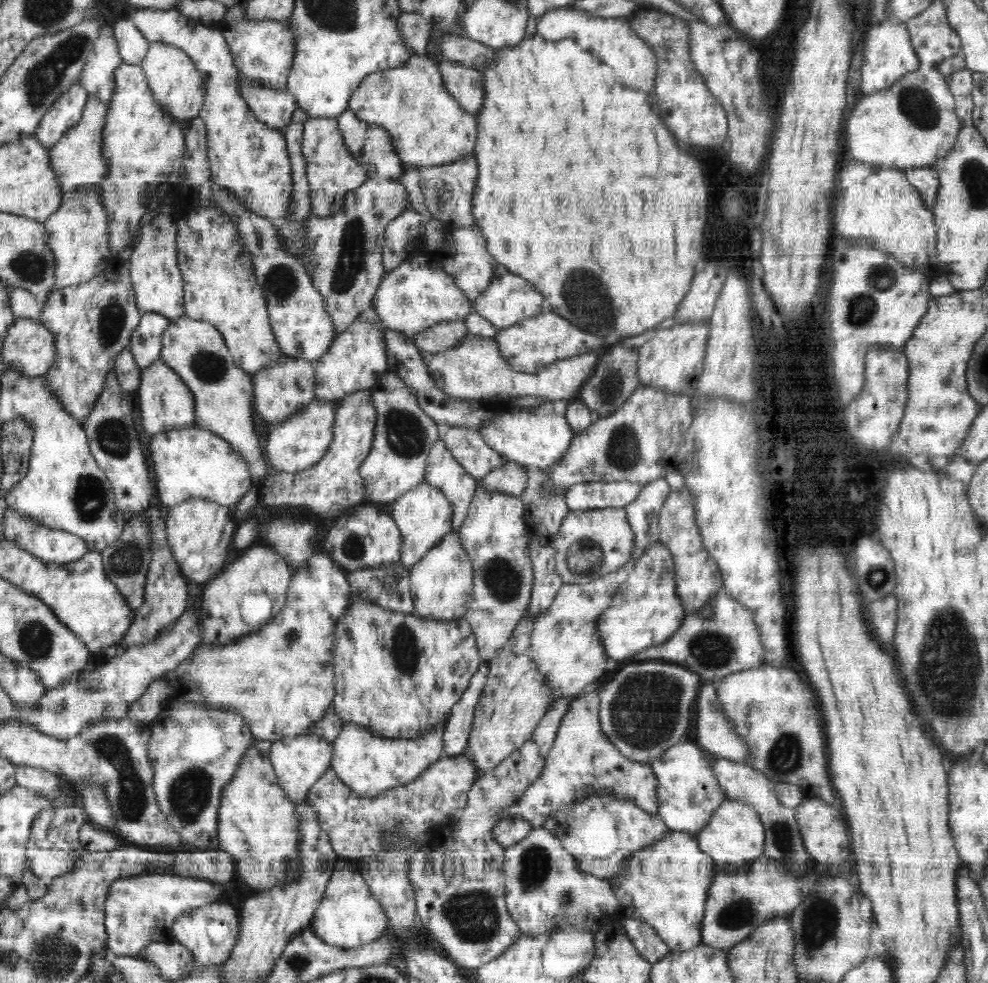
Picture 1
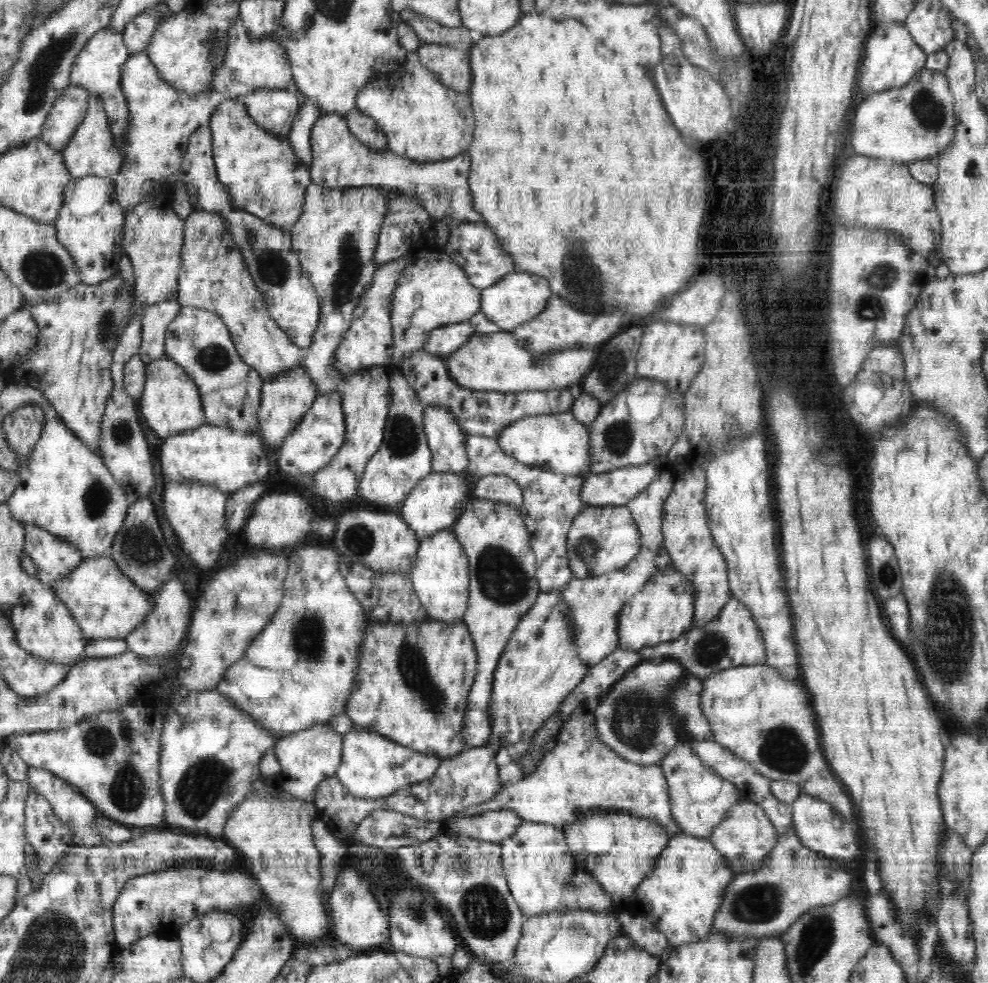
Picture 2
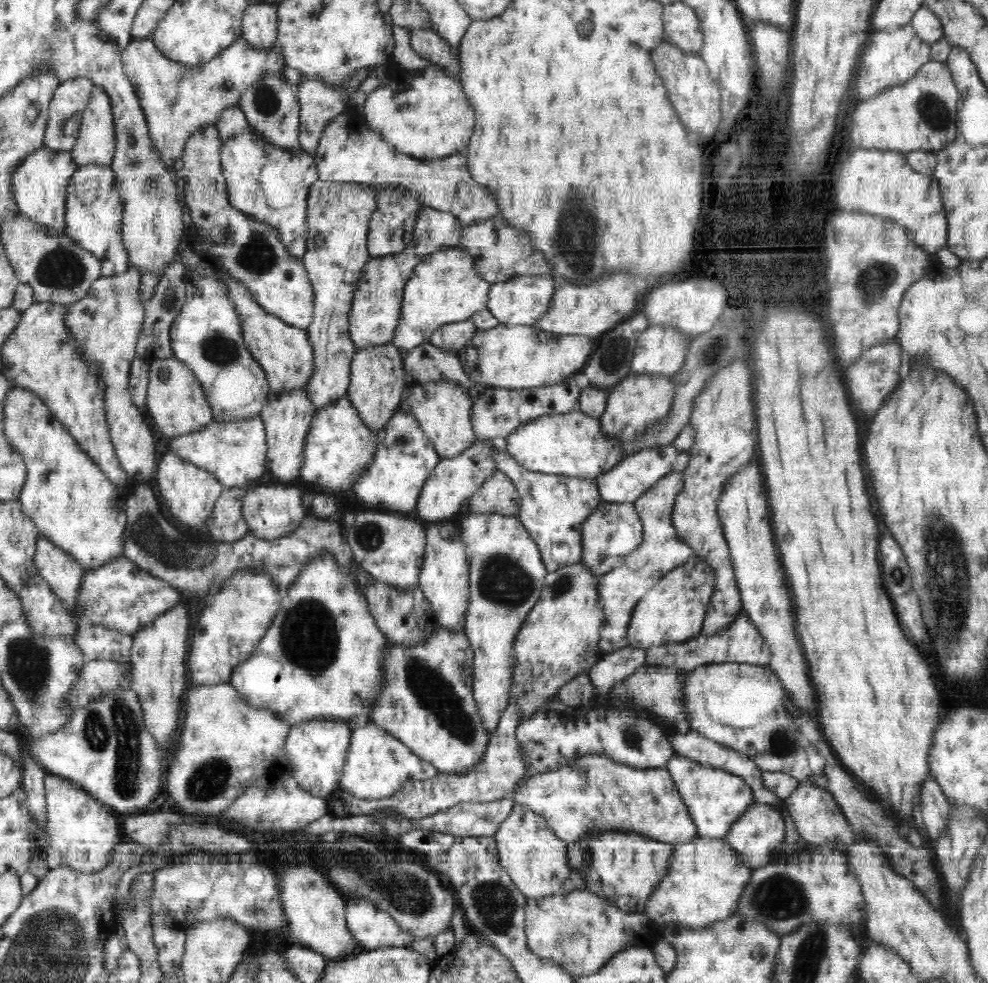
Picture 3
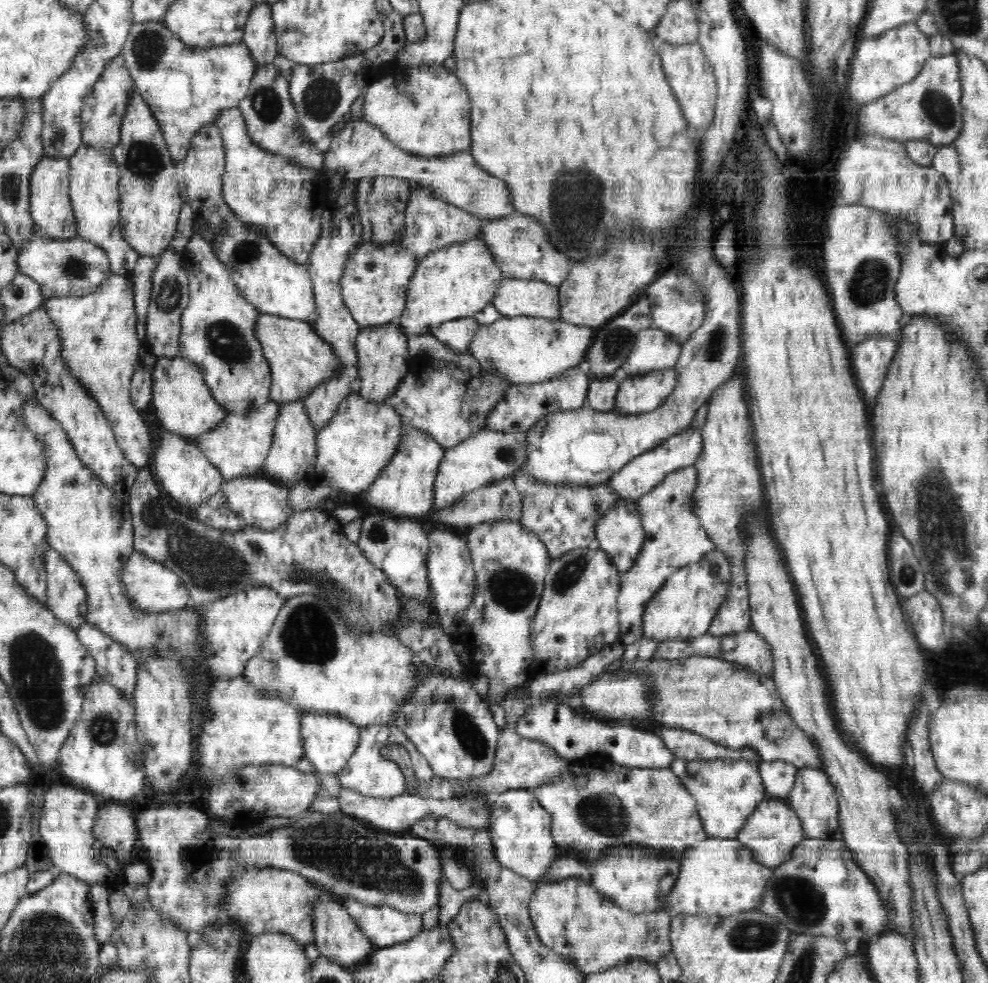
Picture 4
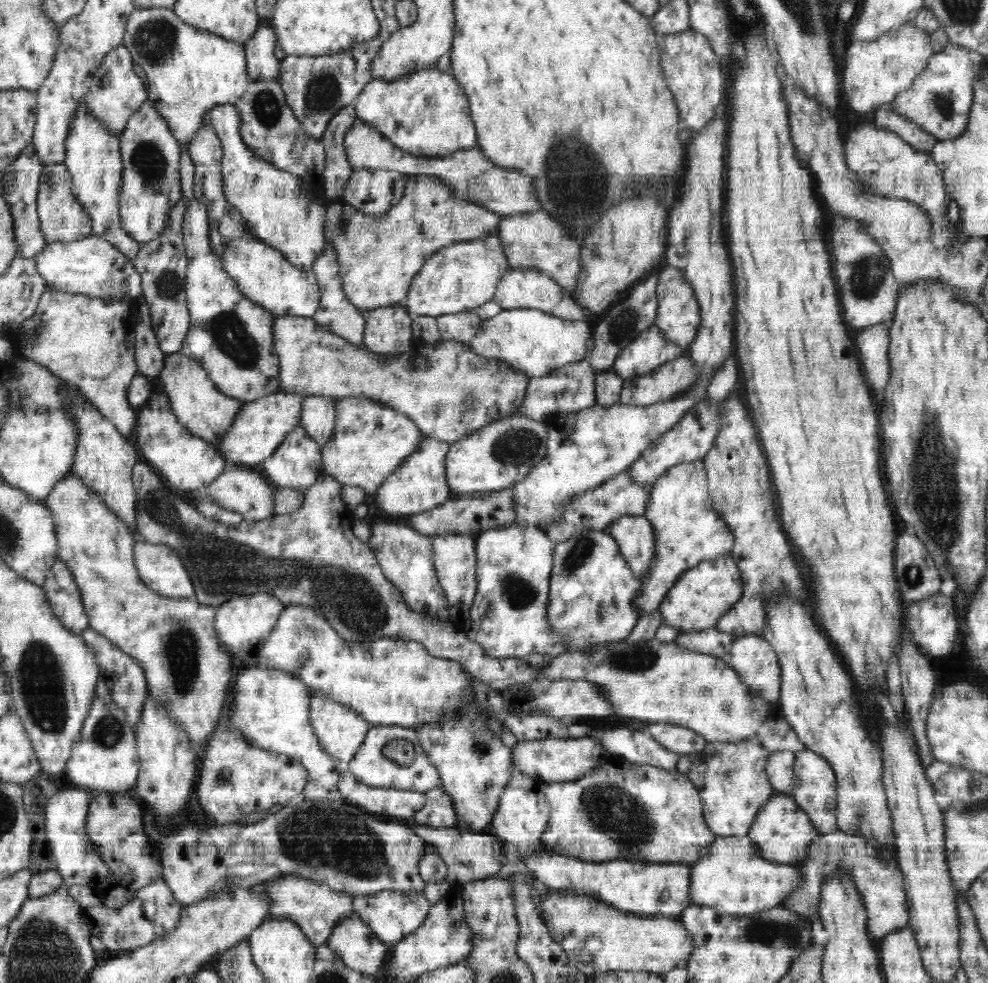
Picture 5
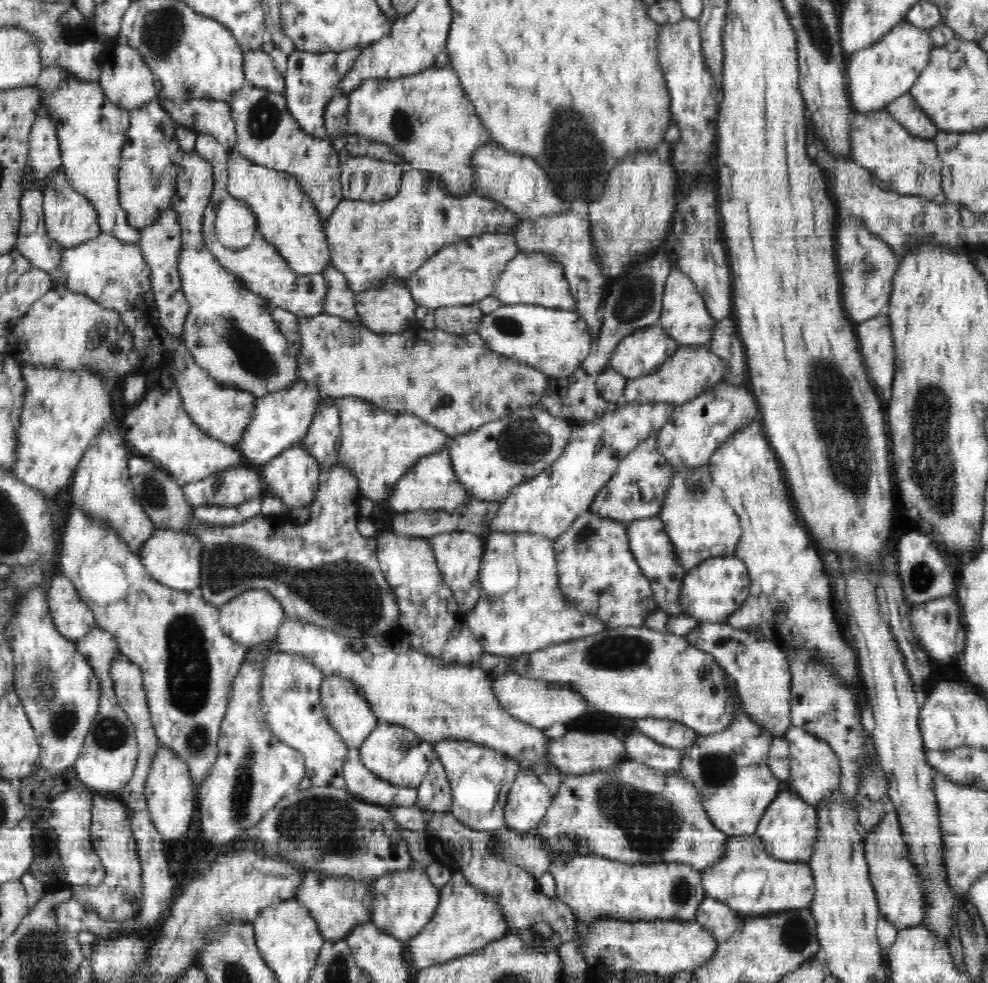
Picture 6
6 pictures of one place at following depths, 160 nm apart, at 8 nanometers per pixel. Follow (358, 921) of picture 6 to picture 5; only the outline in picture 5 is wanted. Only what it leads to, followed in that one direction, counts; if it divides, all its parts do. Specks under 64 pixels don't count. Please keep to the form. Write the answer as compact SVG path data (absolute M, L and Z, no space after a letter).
M284 875L271 881L262 881L259 883L259 888L267 892L268 919L270 917L283 918L283 920L296 923L306 935L306 939L316 947L328 942L335 924L346 917L349 918L349 914L353 912L354 896L352 894L332 890L328 885L316 880L296 875Z

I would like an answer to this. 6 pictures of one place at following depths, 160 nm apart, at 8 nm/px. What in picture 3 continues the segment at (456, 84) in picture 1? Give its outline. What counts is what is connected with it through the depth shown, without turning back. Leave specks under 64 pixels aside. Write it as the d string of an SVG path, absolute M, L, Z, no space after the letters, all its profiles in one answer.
M412 29L410 42L415 54L427 64L444 71L454 70L455 76L459 76L459 59L452 57L458 49L450 47L434 30Z

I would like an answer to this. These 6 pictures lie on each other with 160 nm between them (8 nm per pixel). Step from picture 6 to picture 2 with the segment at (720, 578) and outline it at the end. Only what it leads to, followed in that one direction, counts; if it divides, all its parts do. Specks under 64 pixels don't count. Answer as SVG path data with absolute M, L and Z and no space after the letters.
M672 566L654 573L620 609L617 648L639 651L644 647L676 640L688 629L694 628L693 594L694 587Z

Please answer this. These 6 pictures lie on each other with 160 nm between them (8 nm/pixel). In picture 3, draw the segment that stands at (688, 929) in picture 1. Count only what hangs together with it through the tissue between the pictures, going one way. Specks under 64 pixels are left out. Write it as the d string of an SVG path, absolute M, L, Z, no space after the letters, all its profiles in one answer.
M702 838L673 846L670 866L666 876L651 892L643 913L661 928L681 926L690 930L702 930L713 922L734 914L742 889L750 880L752 871L734 849L720 839Z

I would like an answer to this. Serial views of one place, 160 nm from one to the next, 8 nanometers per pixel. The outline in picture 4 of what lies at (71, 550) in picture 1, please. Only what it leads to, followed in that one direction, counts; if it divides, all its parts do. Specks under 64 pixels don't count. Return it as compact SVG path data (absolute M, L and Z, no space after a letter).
M52 547L45 550L47 574L47 606L68 626L77 629L86 623L88 612L86 589L78 573Z

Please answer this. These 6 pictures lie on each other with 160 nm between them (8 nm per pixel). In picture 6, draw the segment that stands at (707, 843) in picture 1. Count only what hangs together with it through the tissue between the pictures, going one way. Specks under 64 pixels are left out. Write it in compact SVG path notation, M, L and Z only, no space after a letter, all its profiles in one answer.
M781 793L762 815L755 835L762 839L765 851L770 856L778 860L808 863L818 836L816 809L795 794Z

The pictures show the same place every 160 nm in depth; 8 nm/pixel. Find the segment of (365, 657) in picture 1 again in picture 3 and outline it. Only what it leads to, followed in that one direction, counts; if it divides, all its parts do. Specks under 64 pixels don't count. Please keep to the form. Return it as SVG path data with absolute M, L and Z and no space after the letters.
M439 627L423 643L411 647L390 642L390 647L385 648L385 654L382 671L386 688L378 692L373 707L370 707L367 722L376 724L401 740L439 772L465 773L472 768L481 760L491 734L484 729L474 701L474 653L465 631L449 631Z

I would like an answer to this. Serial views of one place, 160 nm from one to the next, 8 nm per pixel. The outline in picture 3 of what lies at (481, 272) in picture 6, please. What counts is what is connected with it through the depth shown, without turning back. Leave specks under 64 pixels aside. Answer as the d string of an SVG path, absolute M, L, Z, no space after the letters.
M457 246L450 247L424 257L405 282L403 290L402 316L400 316L393 338L393 344L396 345L401 356L404 357L408 350L428 341L438 327L471 319L476 312L486 309L490 287L491 283L486 282L476 270L475 259L470 257L464 249Z

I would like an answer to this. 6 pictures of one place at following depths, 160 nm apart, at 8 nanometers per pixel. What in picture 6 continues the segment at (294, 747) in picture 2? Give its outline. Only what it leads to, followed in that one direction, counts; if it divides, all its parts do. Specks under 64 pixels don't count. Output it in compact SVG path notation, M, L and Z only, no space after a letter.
M338 675L323 678L320 686L320 701L322 701L321 705L328 725L338 733L341 741L349 750L359 749L378 724L371 706L358 695L358 687L352 681L346 681Z

